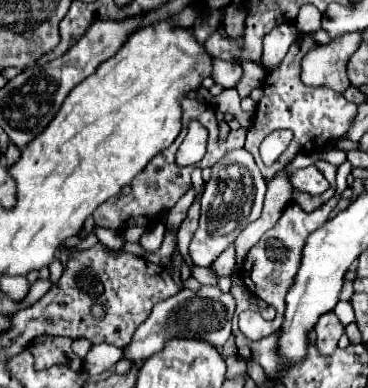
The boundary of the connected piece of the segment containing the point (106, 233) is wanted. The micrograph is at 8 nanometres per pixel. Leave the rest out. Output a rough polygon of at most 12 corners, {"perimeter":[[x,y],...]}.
{"perimeter":[[94,226],[94,234],[104,246],[120,250],[122,234]]}

